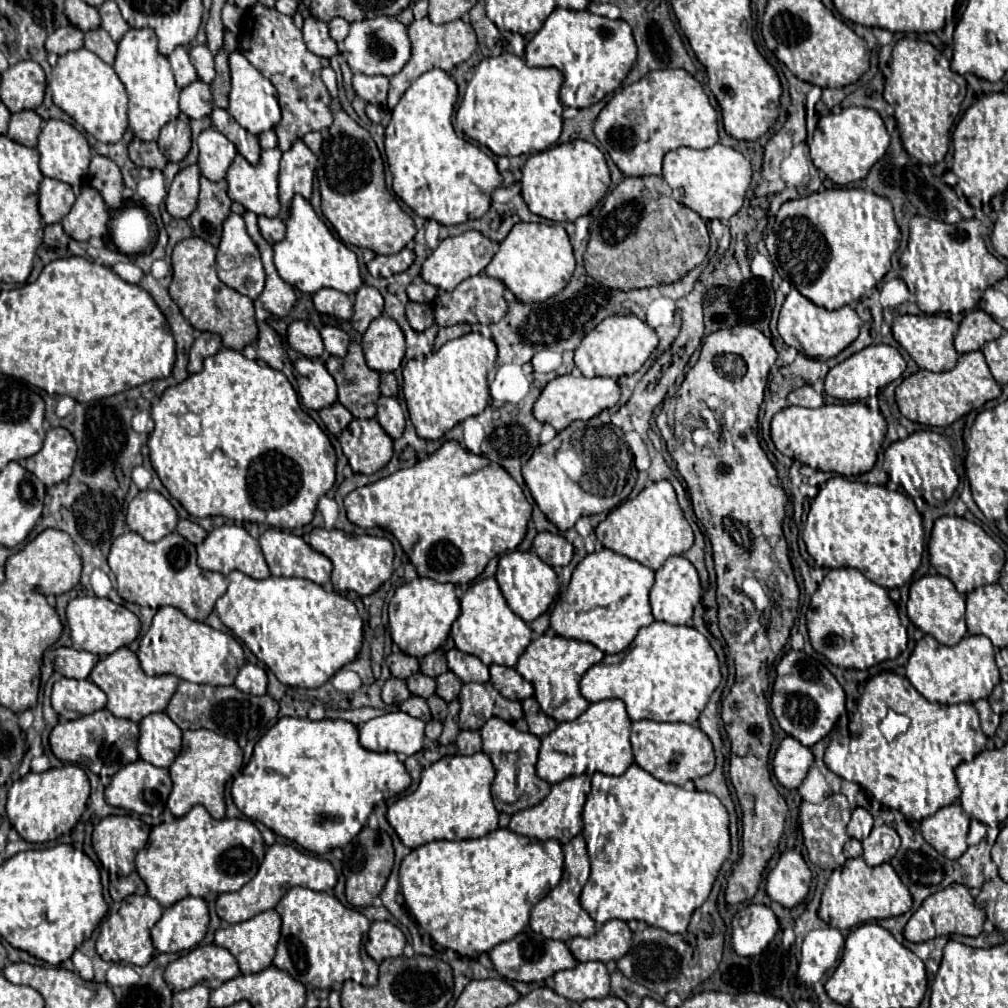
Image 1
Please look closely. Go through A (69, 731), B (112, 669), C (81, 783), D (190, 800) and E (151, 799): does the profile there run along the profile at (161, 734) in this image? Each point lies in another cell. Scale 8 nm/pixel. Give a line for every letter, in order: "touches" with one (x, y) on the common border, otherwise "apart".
A: touches (138, 740)
B: touches (151, 713)
C: apart
D: touches (180, 750)
E: touches (153, 765)

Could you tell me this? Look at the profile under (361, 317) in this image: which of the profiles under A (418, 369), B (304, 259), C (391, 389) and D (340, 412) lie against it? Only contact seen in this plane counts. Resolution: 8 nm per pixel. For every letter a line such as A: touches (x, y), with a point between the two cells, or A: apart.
A: apart
B: touches (357, 289)
C: apart
D: apart

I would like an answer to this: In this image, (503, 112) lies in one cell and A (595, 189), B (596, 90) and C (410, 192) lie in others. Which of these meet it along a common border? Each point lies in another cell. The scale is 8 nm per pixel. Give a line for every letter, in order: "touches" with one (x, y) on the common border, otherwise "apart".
A: touches (543, 149)
B: touches (549, 67)
C: touches (454, 122)

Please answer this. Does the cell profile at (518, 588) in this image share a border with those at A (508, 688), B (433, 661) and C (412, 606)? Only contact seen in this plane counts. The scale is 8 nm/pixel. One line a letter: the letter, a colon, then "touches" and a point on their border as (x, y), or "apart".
A: apart
B: apart
C: apart

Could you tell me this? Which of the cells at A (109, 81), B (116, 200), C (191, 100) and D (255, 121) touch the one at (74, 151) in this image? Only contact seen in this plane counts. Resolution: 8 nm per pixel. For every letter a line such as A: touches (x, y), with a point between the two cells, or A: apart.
A: touches (79, 127)
B: touches (88, 166)
C: apart
D: apart

